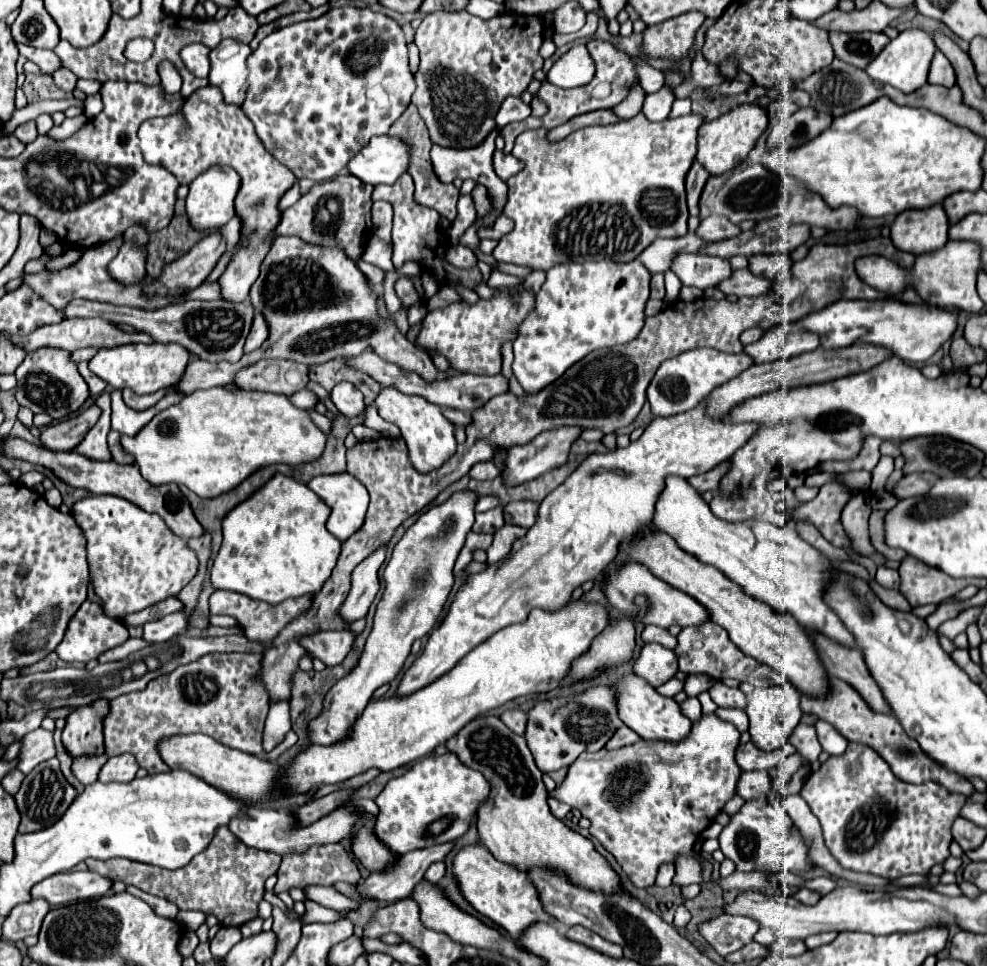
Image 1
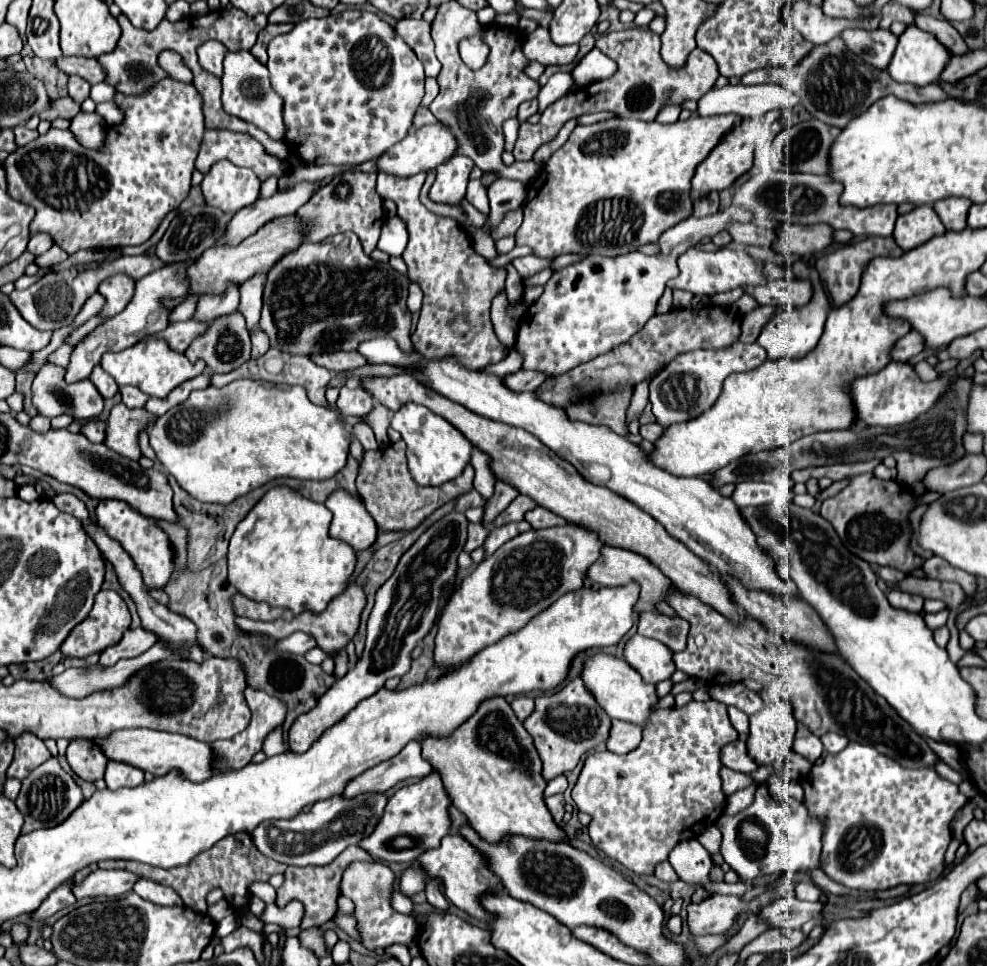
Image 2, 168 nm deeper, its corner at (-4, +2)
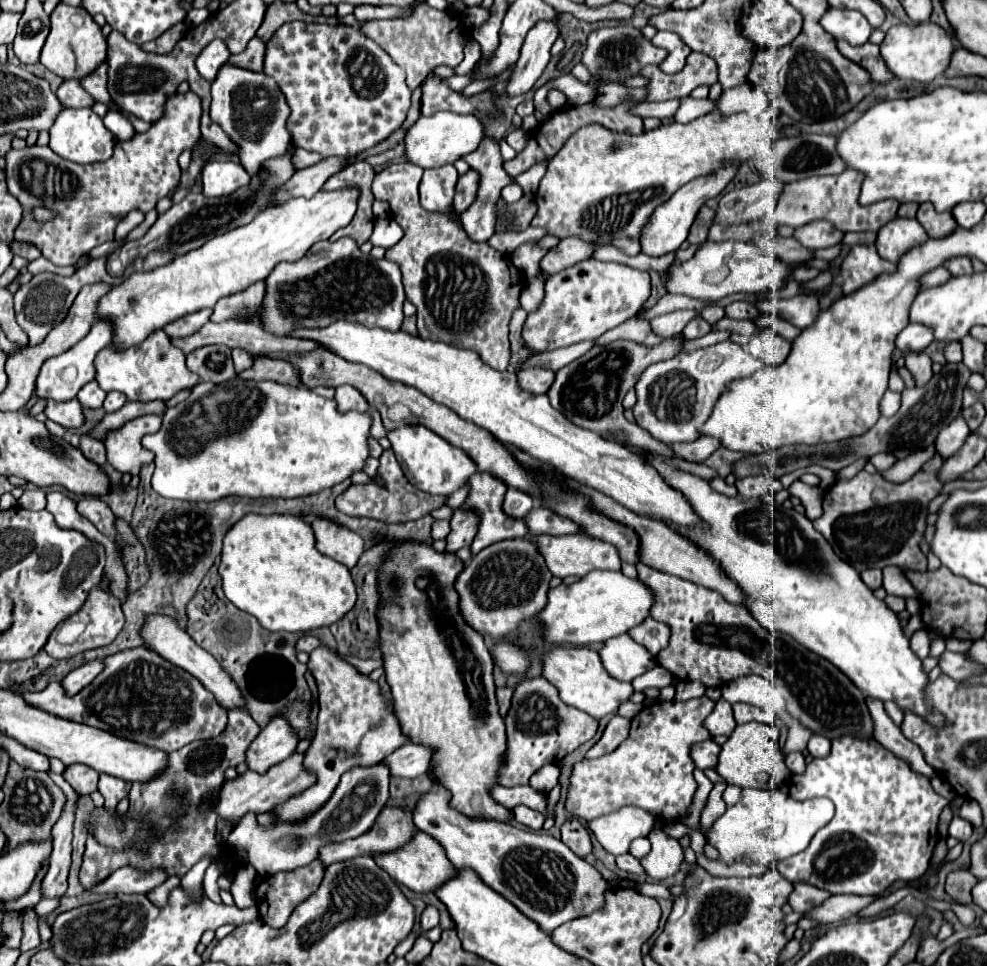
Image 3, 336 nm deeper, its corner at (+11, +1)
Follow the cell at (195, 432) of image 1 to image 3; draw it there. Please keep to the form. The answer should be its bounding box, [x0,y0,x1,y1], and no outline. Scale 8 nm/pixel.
[142,379,370,501]

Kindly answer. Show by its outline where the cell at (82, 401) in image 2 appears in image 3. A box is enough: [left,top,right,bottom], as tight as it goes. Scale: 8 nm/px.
[46,401,84,429]

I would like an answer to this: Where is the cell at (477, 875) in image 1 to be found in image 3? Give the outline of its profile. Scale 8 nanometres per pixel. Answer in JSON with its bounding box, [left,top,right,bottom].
[374,831,456,893]

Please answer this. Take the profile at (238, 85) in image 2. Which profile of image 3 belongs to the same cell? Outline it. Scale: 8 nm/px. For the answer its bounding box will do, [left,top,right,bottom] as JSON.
[210,63,290,175]

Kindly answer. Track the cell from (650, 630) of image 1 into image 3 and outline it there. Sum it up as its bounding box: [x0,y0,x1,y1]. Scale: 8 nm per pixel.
[628,617,668,657]

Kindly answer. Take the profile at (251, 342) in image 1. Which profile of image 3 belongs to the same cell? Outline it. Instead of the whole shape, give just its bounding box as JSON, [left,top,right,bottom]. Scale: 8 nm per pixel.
[232,349,252,373]

